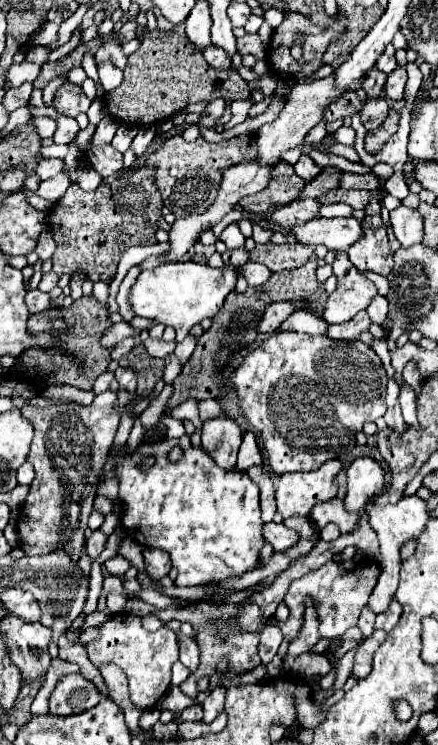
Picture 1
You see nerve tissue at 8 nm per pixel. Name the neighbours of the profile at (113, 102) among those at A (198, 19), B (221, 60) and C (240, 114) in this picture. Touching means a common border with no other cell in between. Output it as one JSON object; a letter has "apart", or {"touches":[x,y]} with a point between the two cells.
{"A":{"touches":[189,39]},"B":{"touches":[211,64]},"C":{"touches":[241,99]}}

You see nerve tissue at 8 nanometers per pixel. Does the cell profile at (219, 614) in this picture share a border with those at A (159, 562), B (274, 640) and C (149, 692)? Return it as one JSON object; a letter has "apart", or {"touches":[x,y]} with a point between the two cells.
{"A":"apart","B":{"touches":[257,648]},"C":{"touches":[132,614]}}

